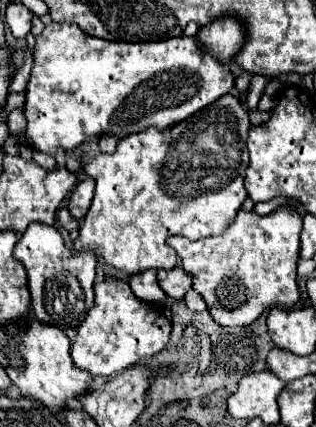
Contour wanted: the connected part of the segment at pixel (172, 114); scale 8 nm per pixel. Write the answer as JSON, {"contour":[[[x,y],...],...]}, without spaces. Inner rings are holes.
{"contour":[[[221,17],[211,25],[199,29],[197,39],[207,47],[199,49],[191,37],[173,37],[149,43],[105,41],[83,33],[73,23],[51,23],[37,37],[35,65],[27,83],[23,115],[27,119],[27,145],[35,151],[43,151],[55,157],[57,149],[75,149],[93,137],[117,135],[119,139],[145,131],[147,127],[169,129],[179,121],[185,121],[199,109],[217,101],[221,95],[233,89],[231,61],[245,41],[245,27],[233,17]]]}

